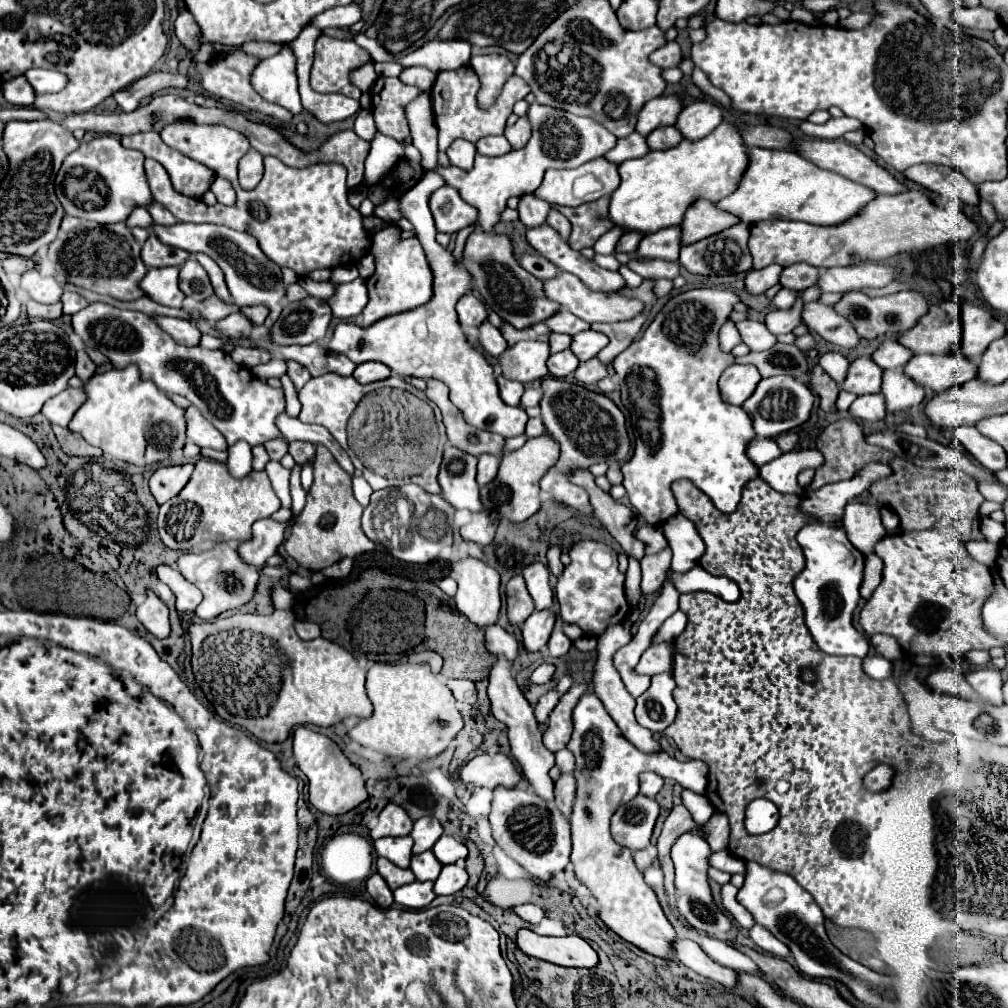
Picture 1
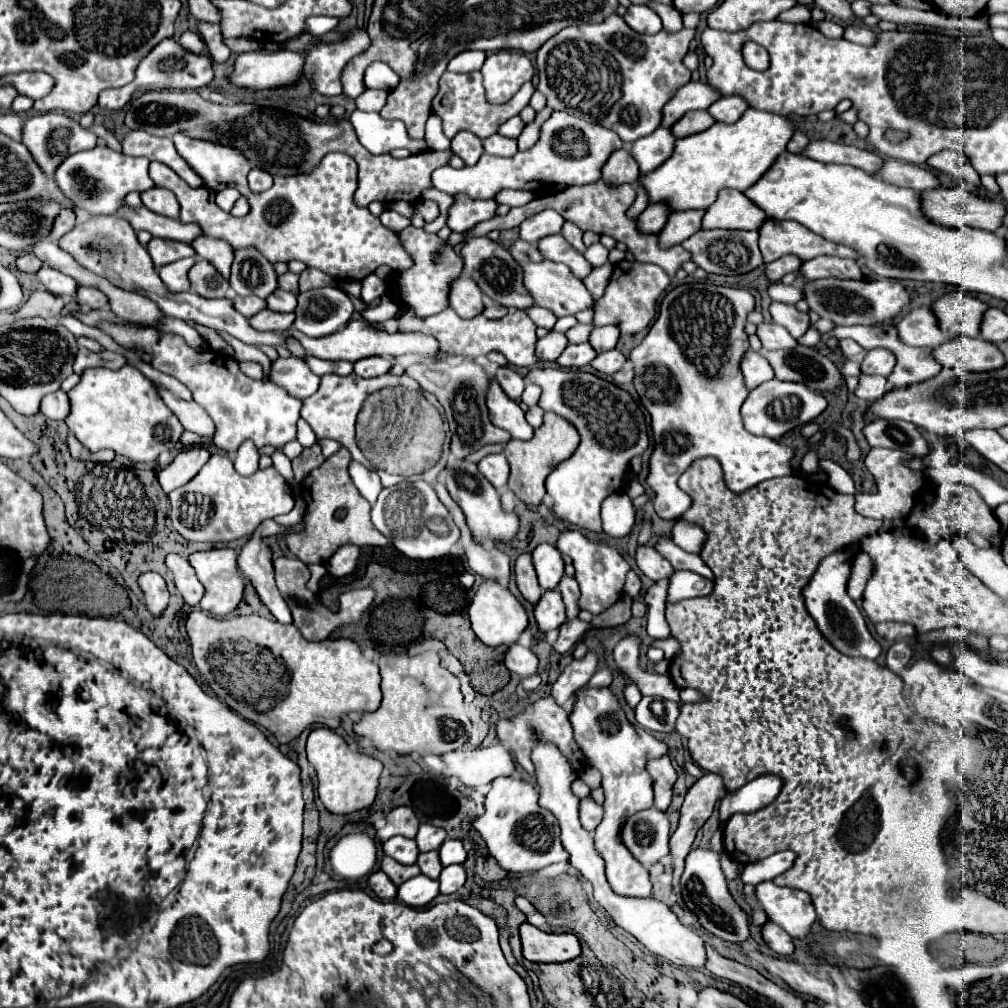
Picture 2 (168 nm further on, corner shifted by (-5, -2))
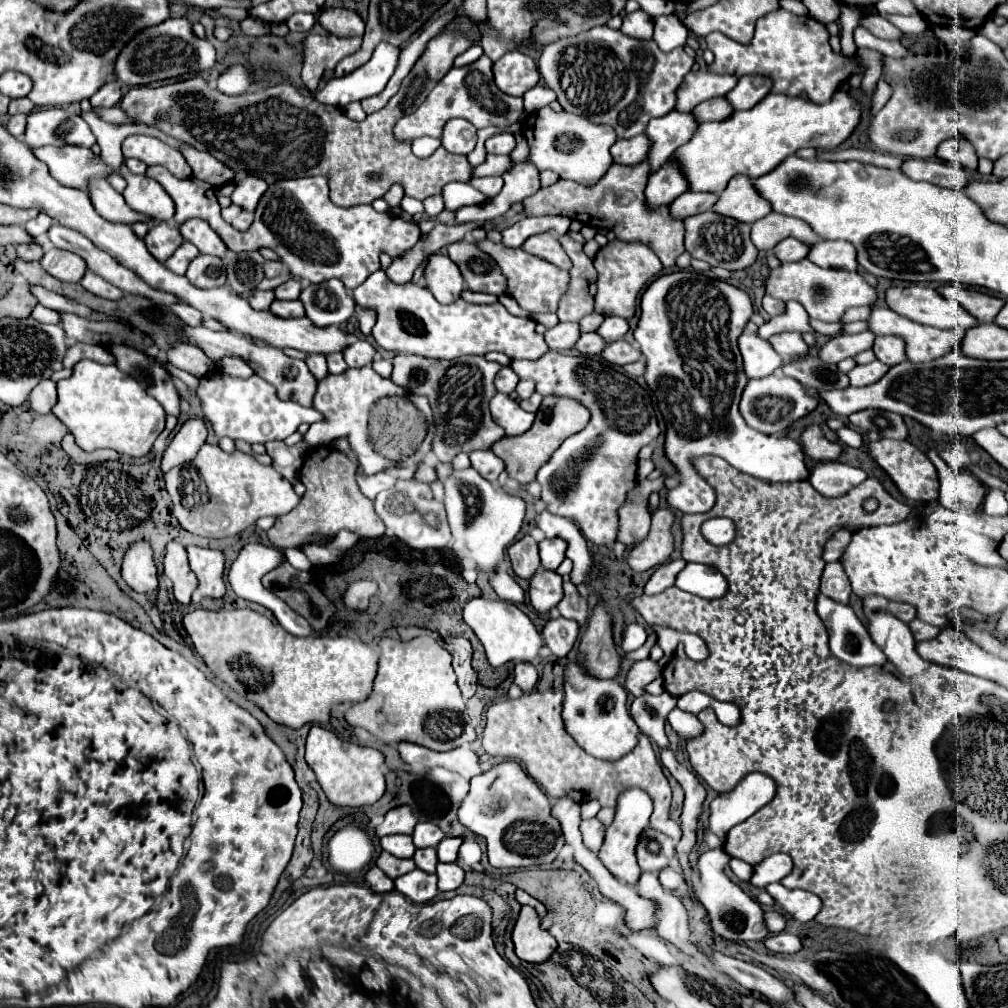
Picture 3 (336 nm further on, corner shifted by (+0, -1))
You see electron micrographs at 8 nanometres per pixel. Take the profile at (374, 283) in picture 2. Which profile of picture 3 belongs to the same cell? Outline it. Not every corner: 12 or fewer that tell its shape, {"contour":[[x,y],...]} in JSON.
{"contour":[[372,273],[354,299],[376,309],[388,351],[432,359],[548,351],[532,319],[500,303],[442,305],[422,285]]}

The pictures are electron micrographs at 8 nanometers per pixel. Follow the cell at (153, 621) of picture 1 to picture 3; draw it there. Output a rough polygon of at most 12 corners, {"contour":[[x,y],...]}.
{"contour":[[148,543],[128,549],[122,579],[136,593],[158,589]]}

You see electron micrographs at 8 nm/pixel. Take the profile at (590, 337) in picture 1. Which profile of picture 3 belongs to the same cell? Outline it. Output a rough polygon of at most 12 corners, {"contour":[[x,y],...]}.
{"contour":[[606,317],[596,333],[614,343],[628,331],[622,317]]}

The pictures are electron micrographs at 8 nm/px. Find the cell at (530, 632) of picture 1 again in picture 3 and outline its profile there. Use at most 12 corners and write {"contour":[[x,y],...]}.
{"contour":[[538,569],[530,579],[530,603],[548,613],[562,599],[562,577]]}

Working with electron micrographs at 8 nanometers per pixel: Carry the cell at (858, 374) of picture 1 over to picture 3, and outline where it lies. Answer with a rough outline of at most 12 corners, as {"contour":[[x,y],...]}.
{"contour":[[876,337],[872,351],[888,367],[904,361],[898,337]]}

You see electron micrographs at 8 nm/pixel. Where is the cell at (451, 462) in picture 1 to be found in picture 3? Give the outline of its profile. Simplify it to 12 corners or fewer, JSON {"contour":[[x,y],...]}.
{"contour":[[472,467],[444,481],[452,551],[492,573],[524,501]]}

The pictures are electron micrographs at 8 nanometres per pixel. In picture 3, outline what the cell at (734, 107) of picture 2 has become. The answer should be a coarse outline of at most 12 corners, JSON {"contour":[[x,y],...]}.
{"contour":[[742,77],[726,95],[734,111],[752,109],[772,87],[766,77]]}

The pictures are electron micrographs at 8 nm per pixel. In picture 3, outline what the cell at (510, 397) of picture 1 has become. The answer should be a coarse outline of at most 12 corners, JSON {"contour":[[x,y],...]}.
{"contour":[[502,367],[496,375],[496,389],[512,393],[518,375],[510,367]]}

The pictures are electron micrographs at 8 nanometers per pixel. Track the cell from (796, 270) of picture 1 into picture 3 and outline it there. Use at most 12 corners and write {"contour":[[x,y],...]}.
{"contour":[[820,241],[808,259],[820,267],[856,271],[856,249]]}

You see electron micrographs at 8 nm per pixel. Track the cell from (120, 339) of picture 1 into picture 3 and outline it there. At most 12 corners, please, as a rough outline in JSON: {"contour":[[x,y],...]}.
{"contour":[[222,369],[194,393],[216,439],[282,441],[322,419],[258,375]]}

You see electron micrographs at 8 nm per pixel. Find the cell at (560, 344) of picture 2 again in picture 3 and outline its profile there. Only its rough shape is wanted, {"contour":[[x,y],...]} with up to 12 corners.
{"contour":[[558,323],[544,333],[552,351],[568,351],[580,337],[578,323]]}

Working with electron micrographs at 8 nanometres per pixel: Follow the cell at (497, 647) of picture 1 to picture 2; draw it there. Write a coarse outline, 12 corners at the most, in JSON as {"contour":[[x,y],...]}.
{"contour":[[521,644],[509,646],[505,666],[521,678],[537,674],[537,656]]}

